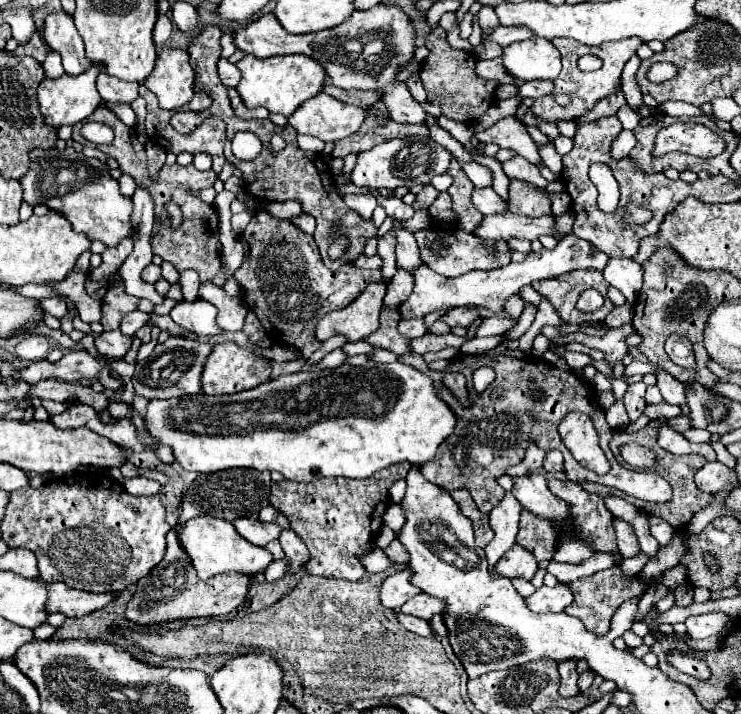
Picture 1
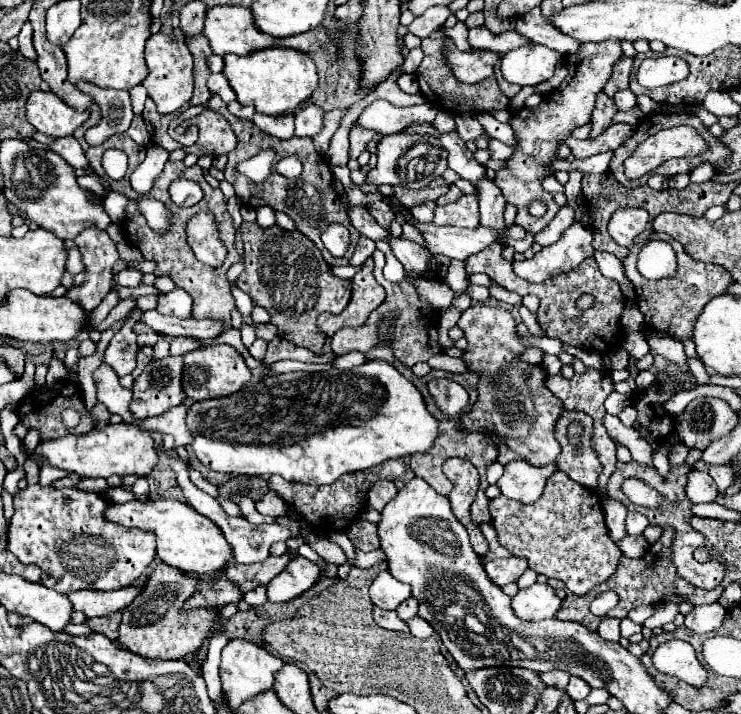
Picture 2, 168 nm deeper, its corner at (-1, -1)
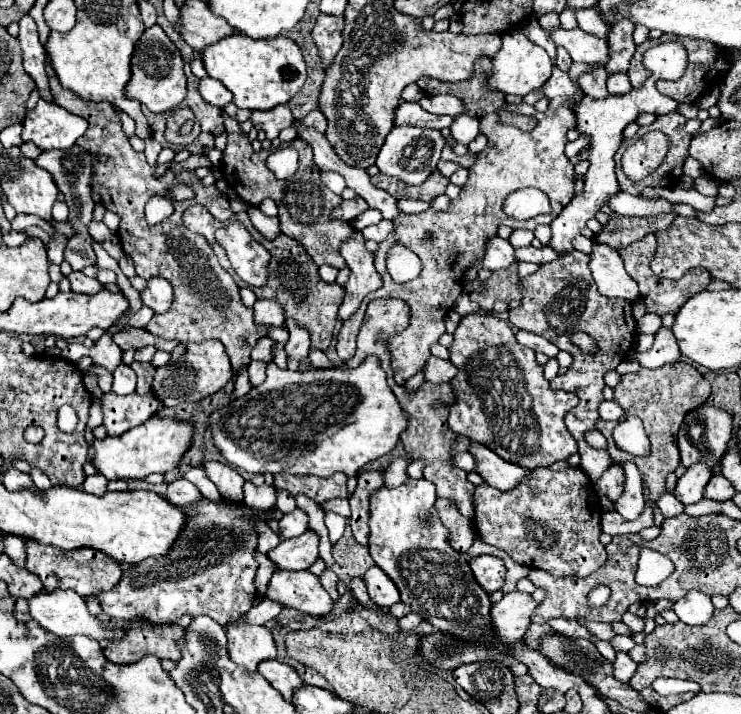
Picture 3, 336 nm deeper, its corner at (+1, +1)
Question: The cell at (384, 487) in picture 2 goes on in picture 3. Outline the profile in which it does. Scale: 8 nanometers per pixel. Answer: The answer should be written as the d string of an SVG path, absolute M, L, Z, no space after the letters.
M394 458L384 474L384 480L386 480L386 486L400 486L408 480L408 464L410 460L408 458Z

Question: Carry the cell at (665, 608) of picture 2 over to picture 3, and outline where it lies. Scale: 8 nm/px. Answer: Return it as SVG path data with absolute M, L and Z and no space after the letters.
M626 612L626 614L622 616L622 622L624 622L632 632L642 632L642 628L644 628L644 620L638 618L636 614L630 614L630 612Z

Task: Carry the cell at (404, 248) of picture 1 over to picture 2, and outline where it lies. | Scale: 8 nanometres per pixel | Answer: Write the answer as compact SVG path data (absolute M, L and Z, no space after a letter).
M378 200L378 202L374 202L368 210L370 210L370 214L376 218L376 222L378 222L382 228L388 228L388 232L390 232L390 222L394 220L394 212L392 212L392 208L388 206L388 202L386 202L386 200Z

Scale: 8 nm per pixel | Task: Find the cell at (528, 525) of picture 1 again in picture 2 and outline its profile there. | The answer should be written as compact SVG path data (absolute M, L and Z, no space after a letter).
M554 472L548 478L544 494L534 504L526 506L498 496L490 502L490 514L504 548L526 558L534 572L562 580L578 596L608 580L622 556L622 550L608 536L598 492L570 480L564 472Z

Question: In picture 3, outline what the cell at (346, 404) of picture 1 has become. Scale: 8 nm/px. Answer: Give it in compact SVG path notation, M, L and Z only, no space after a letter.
M368 358L362 366L350 368L328 368L328 370L308 370L292 372L280 370L274 362L266 370L266 380L252 388L248 396L238 398L224 408L220 408L220 418L216 412L210 416L210 428L216 446L230 466L240 468L250 474L314 474L332 476L334 472L344 472L346 476L356 476L356 472L394 450L400 434L408 424L406 414L400 410L396 396L392 394L386 374L380 368L378 358Z

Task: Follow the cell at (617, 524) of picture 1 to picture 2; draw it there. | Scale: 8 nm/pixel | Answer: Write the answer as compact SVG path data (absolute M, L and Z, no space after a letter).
M606 500L606 502L602 502L602 506L604 506L604 514L606 514L608 534L610 534L610 538L612 538L614 542L620 542L620 540L626 536L624 520L626 520L628 510L624 508L624 504L614 502L614 500Z

